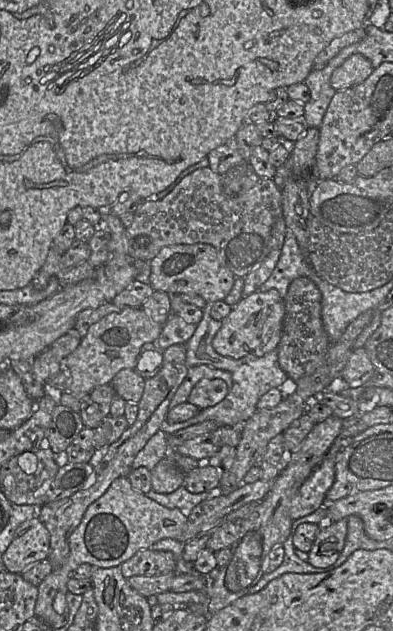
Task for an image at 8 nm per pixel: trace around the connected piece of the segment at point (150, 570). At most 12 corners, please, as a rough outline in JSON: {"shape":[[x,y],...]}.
{"shape":[[138,551],[120,566],[123,576],[176,572],[170,551]]}

